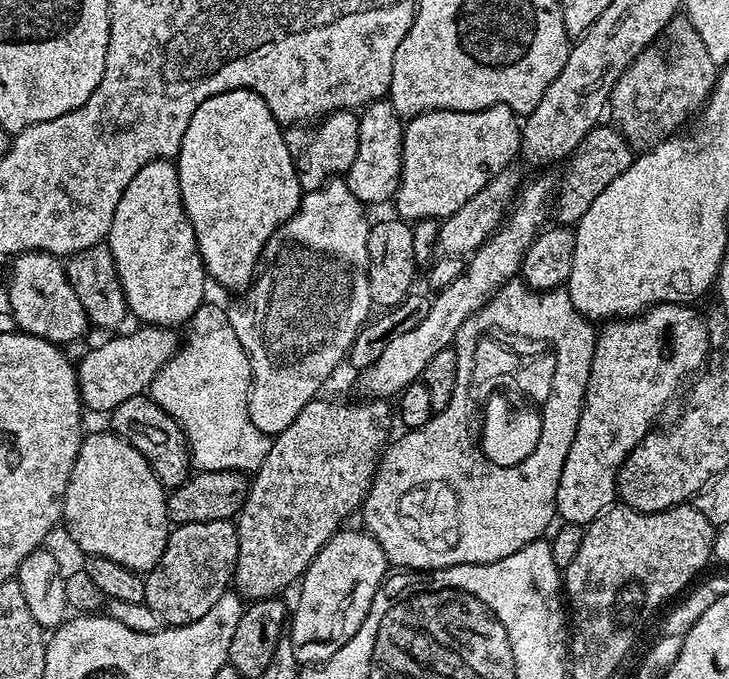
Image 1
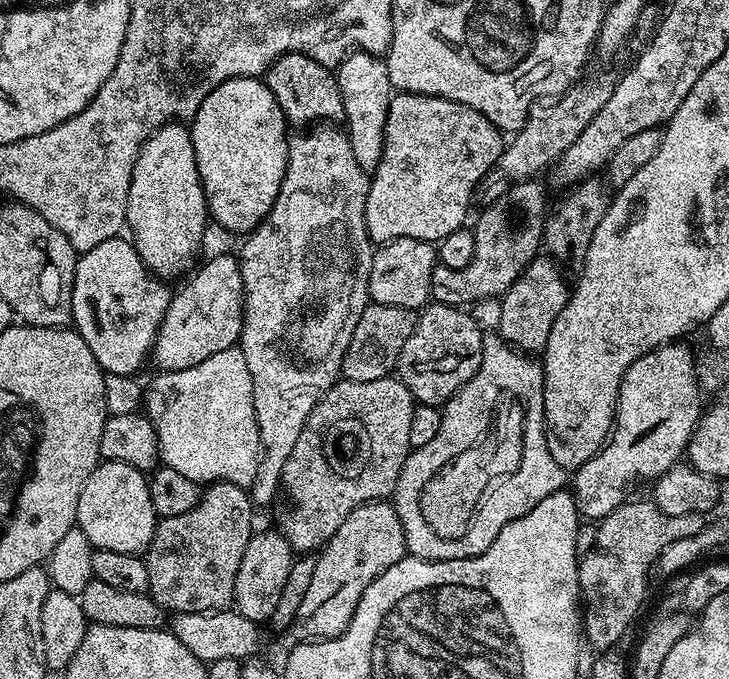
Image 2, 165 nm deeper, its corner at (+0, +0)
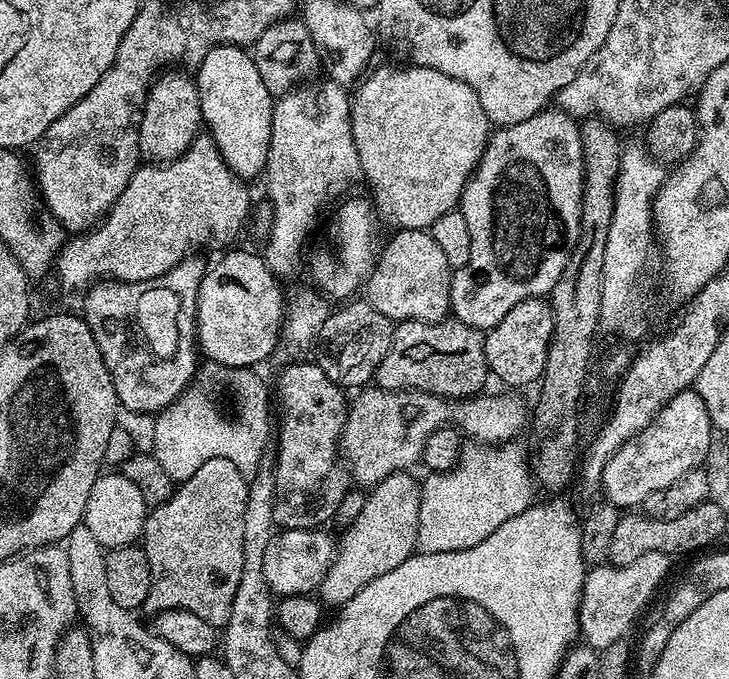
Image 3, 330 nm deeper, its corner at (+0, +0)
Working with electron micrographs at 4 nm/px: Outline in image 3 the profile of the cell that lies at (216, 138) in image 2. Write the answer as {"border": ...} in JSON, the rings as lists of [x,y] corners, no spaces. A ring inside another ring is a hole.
{"border":[[[217,44],[206,58],[202,58],[195,69],[194,79],[203,127],[232,172],[241,180],[252,182],[268,167],[274,97],[270,90],[266,90],[266,82],[262,82],[262,74],[258,74],[258,66],[254,66],[251,51],[239,44]]]}

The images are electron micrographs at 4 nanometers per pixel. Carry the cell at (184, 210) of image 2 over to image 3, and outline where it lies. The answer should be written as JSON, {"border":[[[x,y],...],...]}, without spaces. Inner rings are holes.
{"border":[[[184,70],[161,72],[152,81],[152,89],[149,90],[144,103],[138,134],[143,159],[148,162],[177,160],[192,145],[197,136],[201,135],[203,123],[195,79]]]}

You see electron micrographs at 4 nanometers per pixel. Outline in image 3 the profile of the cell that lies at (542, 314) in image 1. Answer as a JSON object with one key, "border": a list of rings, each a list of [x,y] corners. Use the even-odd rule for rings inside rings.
{"border":[[[472,442],[469,446],[461,447],[460,458],[449,472],[434,472],[423,477],[420,485],[420,513],[418,514],[418,538],[417,545],[425,552],[453,552],[454,550],[466,550],[470,546],[478,546],[478,542],[482,542],[486,538],[490,538],[490,534],[494,534],[494,530],[498,530],[498,526],[502,526],[502,522],[506,522],[510,518],[514,518],[518,514],[522,514],[528,508],[532,507],[534,497],[532,497],[532,484],[534,488],[534,480],[530,473],[530,452],[518,446],[515,443],[506,443],[499,446],[489,446],[479,442]]]}

